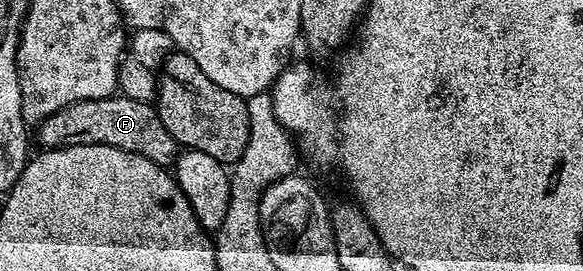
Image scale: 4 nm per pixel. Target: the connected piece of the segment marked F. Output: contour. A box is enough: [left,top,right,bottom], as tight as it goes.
[35,96,179,168]

